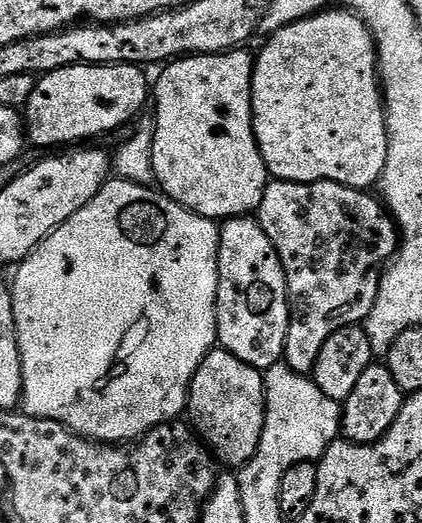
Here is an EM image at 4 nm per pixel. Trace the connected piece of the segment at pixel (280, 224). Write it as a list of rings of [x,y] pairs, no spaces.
[[[276,179],[270,180],[265,188],[263,203],[257,208],[255,219],[263,227],[267,239],[271,239],[283,263],[289,288],[289,330],[284,364],[290,365],[296,373],[312,374],[315,359],[319,359],[319,347],[323,347],[335,331],[364,322],[377,302],[381,278],[399,248],[397,223],[372,192],[352,189],[334,181],[299,183]]]

